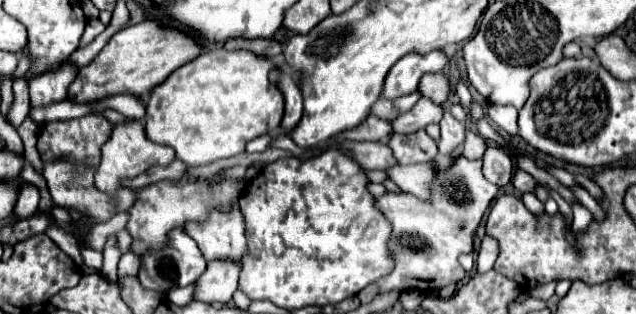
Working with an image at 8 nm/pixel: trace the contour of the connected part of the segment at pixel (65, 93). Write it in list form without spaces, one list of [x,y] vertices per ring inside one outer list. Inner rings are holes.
[[[71,61],[63,63],[57,71],[45,73],[41,77],[35,77],[29,81],[29,93],[31,93],[31,105],[47,107],[57,101],[65,101],[69,97],[69,85],[77,77],[79,67]]]

